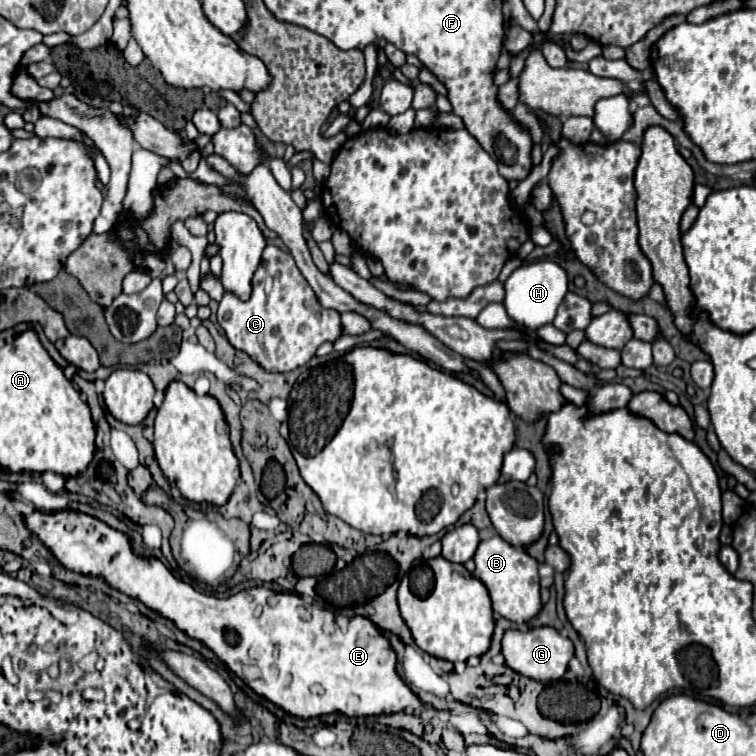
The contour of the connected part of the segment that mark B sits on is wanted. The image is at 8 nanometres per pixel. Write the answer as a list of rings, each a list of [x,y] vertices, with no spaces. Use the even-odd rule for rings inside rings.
[[[494,535],[490,539],[482,539],[476,553],[476,571],[474,575],[486,585],[490,597],[492,597],[492,609],[498,611],[502,617],[524,623],[532,619],[540,609],[540,579],[538,579],[538,561],[530,557],[524,549],[510,545],[500,535]]]

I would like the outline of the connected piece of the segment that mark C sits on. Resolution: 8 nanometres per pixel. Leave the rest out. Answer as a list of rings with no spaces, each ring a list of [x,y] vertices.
[[[266,245],[262,261],[252,279],[252,295],[242,301],[232,293],[224,293],[218,307],[218,323],[226,331],[232,347],[250,355],[266,371],[286,373],[308,363],[324,341],[342,337],[344,327],[340,313],[324,309],[288,251]]]

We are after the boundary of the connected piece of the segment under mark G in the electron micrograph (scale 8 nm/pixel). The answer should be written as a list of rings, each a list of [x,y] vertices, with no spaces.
[[[534,627],[528,631],[520,629],[506,629],[502,637],[502,655],[506,665],[530,679],[536,681],[556,681],[566,673],[568,661],[574,655],[574,645],[568,637],[562,637],[554,627]]]

